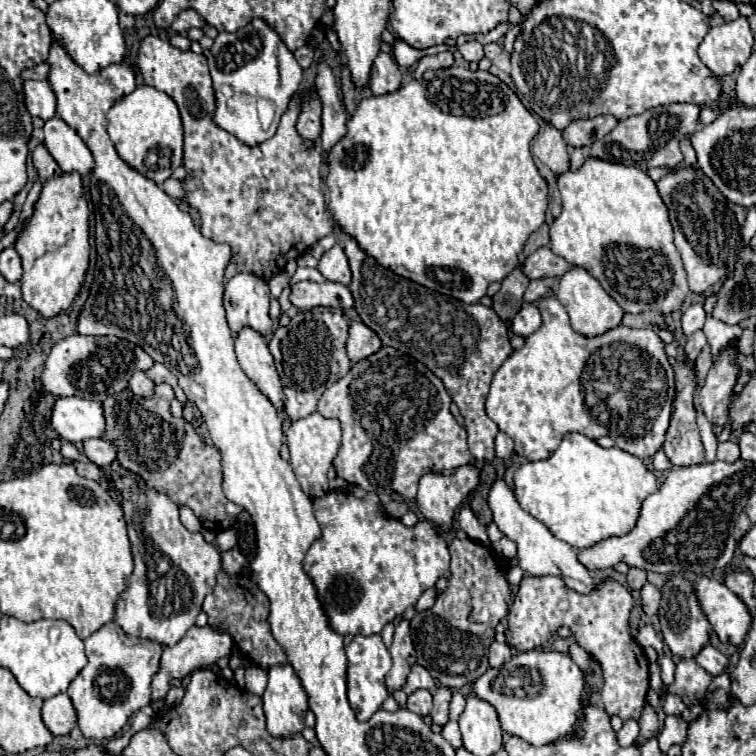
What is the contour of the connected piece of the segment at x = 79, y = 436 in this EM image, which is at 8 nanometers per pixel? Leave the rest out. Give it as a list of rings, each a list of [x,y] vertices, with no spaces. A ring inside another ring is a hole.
[[[77,396],[57,398],[51,412],[51,428],[73,444],[81,444],[87,438],[99,438],[105,430],[101,402]]]

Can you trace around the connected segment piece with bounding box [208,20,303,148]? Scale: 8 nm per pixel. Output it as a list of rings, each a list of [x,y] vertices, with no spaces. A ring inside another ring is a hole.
[[[253,20],[249,26],[241,28],[239,32],[222,32],[218,37],[224,37],[226,41],[230,41],[230,44],[234,43],[234,40],[241,42],[241,44],[243,44],[243,42],[253,42],[253,48],[247,48],[247,50],[253,50],[253,52],[249,52],[249,54],[251,54],[251,61],[238,67],[240,69],[236,69],[232,72],[224,72],[217,67],[215,59],[208,59],[213,90],[215,90],[215,102],[217,102],[217,108],[215,108],[215,114],[213,114],[213,122],[215,122],[219,128],[223,128],[223,130],[227,130],[229,134],[233,134],[233,136],[235,136],[237,140],[241,140],[243,144],[249,144],[249,148],[253,148],[253,146],[257,146],[257,144],[263,144],[265,140],[269,140],[269,138],[275,134],[281,119],[281,114],[287,110],[287,106],[289,106],[293,94],[296,94],[297,90],[299,90],[303,78],[303,70],[299,68],[299,64],[297,64],[296,59],[293,58],[293,54],[285,48],[285,44],[283,44],[281,38],[277,36],[277,32],[271,30],[271,28],[269,28],[269,30],[263,28],[263,22],[261,22],[261,20]]]

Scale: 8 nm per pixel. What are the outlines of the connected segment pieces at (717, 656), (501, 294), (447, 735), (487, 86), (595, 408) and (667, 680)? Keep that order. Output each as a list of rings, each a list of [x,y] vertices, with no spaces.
[[[707,644],[707,646],[701,648],[701,652],[695,656],[695,662],[697,662],[699,666],[703,666],[709,674],[717,676],[717,674],[723,672],[723,668],[727,666],[729,660],[727,660],[719,650],[715,650],[711,644]]]
[[[515,268],[503,282],[501,290],[493,296],[493,310],[497,316],[505,322],[509,322],[521,308],[523,304],[523,292],[527,288],[529,280],[521,274],[519,268]]]
[[[447,722],[445,726],[443,726],[443,738],[457,750],[457,748],[461,748],[461,732],[459,732],[459,726],[457,726],[457,722]]]
[[[441,68],[441,70],[427,70],[421,80],[411,80],[403,84],[399,90],[383,94],[383,96],[369,96],[363,98],[355,112],[347,120],[347,134],[327,152],[325,166],[325,186],[329,196],[329,212],[333,216],[333,222],[351,236],[359,248],[373,256],[383,268],[389,268],[397,276],[403,276],[407,280],[413,280],[429,290],[453,296],[461,302],[473,304],[479,302],[487,286],[491,282],[501,282],[515,266],[517,258],[529,238],[531,232],[535,232],[545,222],[545,210],[547,210],[547,184],[539,176],[531,152],[529,142],[539,132],[539,124],[533,118],[533,114],[521,104],[521,100],[515,96],[515,92],[503,84],[497,76],[491,72],[471,72],[469,68]]]
[[[545,296],[539,300],[537,304],[539,312],[541,312],[541,318],[543,318],[543,324],[537,332],[533,332],[531,336],[525,338],[525,346],[521,350],[515,350],[511,352],[511,356],[501,364],[501,368],[497,370],[497,374],[493,376],[493,382],[491,382],[491,392],[487,396],[487,404],[485,404],[485,410],[487,410],[487,416],[499,426],[501,432],[509,434],[515,442],[515,452],[525,456],[527,460],[543,460],[547,458],[561,442],[561,438],[567,434],[567,432],[579,432],[579,434],[585,434],[587,438],[591,438],[591,428],[595,428],[595,438],[601,436],[601,432],[597,434],[597,428],[605,428],[615,444],[623,450],[629,450],[629,452],[655,452],[659,444],[663,444],[663,438],[665,438],[665,432],[667,432],[667,426],[669,426],[669,414],[671,414],[671,402],[673,402],[673,396],[675,396],[675,378],[673,378],[673,368],[665,356],[665,350],[663,350],[663,342],[661,338],[651,330],[651,328],[627,328],[627,326],[617,326],[617,328],[611,328],[609,332],[605,334],[599,334],[599,336],[593,336],[593,338],[587,338],[579,332],[575,332],[569,324],[569,316],[565,312],[565,308],[559,304],[559,300],[555,296]]]
[[[663,656],[663,658],[659,660],[659,664],[661,664],[663,684],[665,684],[665,686],[673,684],[673,680],[675,680],[675,662],[673,662],[669,656]]]

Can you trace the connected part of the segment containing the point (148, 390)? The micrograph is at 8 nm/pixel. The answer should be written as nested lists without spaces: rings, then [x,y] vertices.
[[[133,372],[133,376],[129,378],[129,388],[137,396],[151,396],[153,394],[153,386],[155,384],[145,376],[145,372]]]

